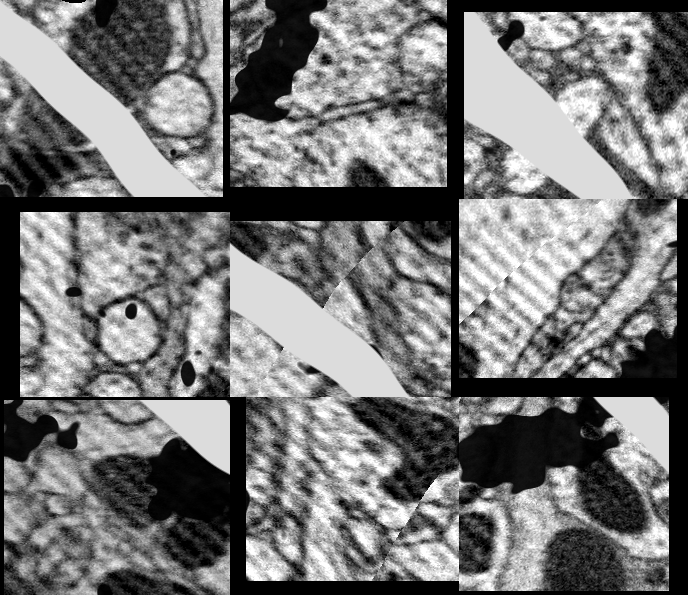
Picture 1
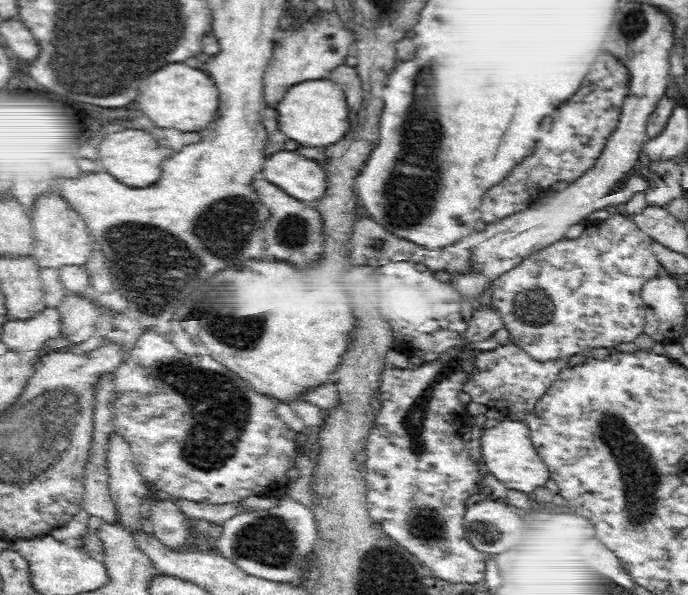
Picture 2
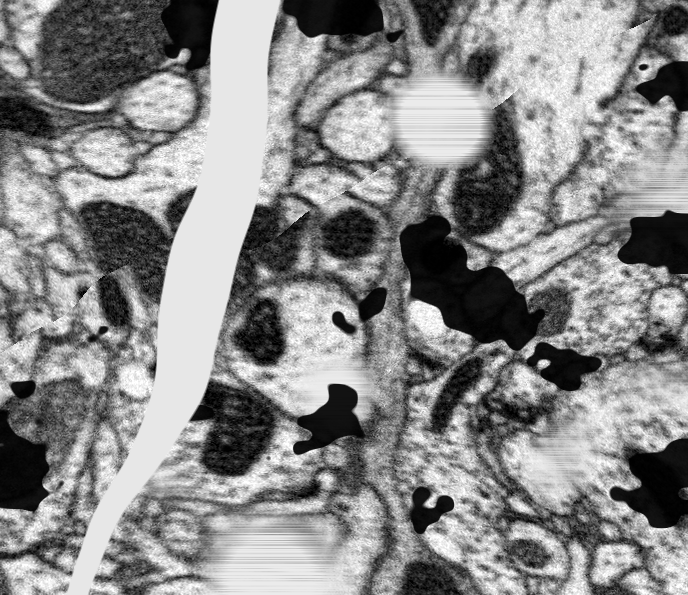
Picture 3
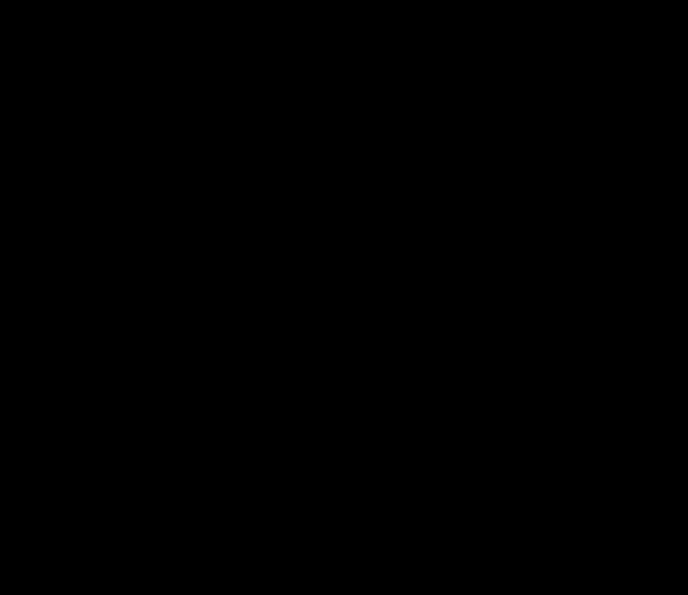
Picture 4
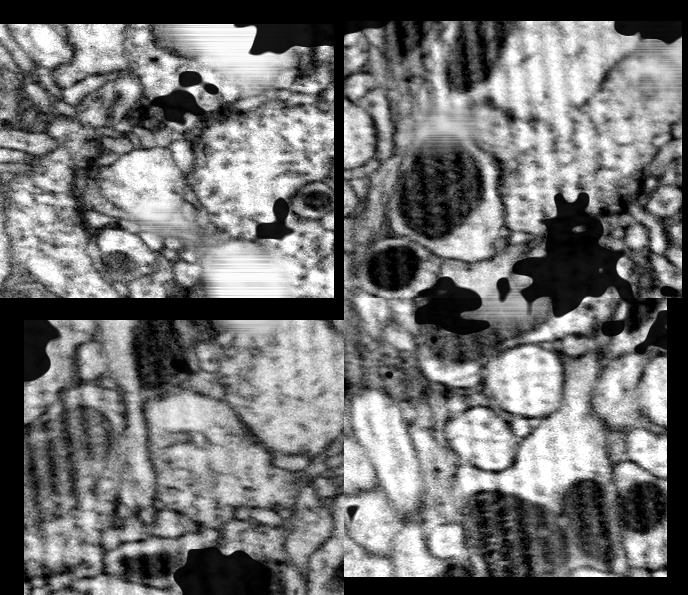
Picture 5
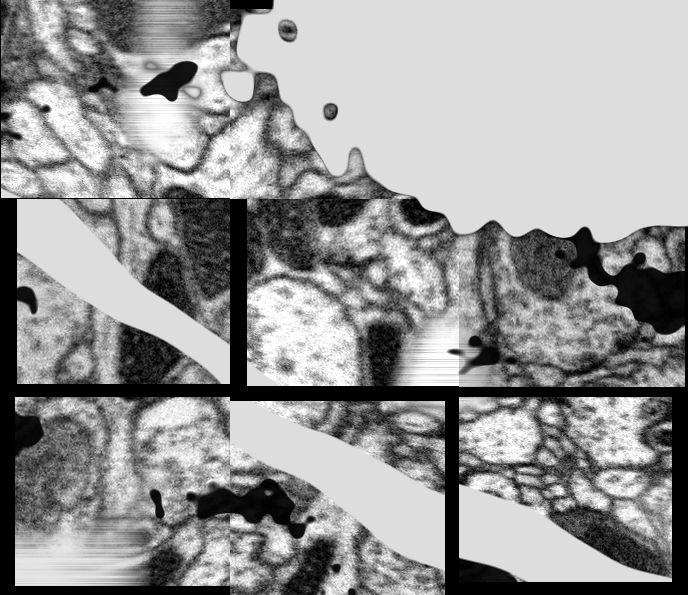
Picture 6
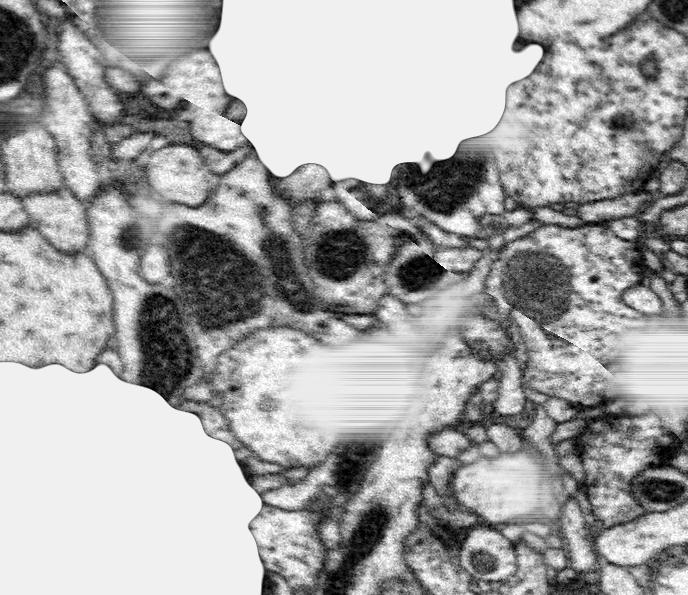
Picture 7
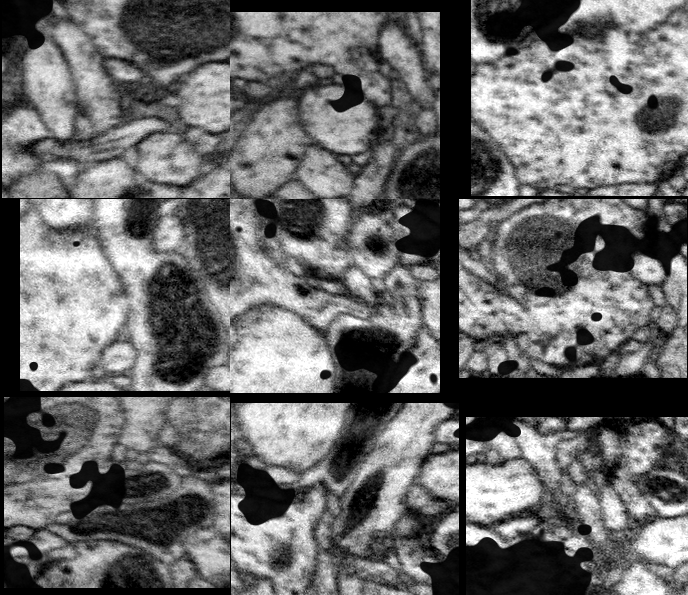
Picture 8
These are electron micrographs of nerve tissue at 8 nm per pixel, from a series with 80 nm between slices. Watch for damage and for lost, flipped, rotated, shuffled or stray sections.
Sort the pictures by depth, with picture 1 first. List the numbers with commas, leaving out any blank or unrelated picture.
1, 2, 3, 5, 6, 7, 8

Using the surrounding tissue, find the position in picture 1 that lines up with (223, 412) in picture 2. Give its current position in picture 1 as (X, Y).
(437, 453)

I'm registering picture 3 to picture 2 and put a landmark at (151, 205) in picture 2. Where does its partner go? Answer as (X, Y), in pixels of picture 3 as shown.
(118, 190)

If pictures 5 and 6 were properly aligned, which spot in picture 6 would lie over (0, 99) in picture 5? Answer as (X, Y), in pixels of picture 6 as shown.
(382, 362)

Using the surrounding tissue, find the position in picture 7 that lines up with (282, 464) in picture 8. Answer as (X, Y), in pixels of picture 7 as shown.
(285, 471)

